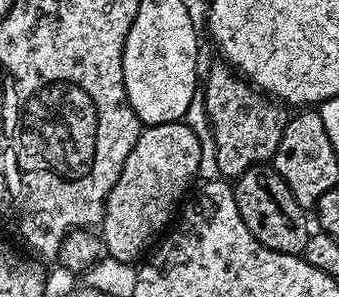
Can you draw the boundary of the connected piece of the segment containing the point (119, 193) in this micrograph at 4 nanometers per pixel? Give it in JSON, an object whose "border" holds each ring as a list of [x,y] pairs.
{"border":[[[183,121],[151,125],[143,128],[136,141],[136,146],[129,152],[120,173],[116,186],[112,187],[109,197],[103,206],[103,215],[100,222],[100,239],[105,252],[116,258],[118,262],[137,262],[171,224],[182,195],[191,188],[191,181],[197,178],[202,157],[201,141],[194,131]]]}

